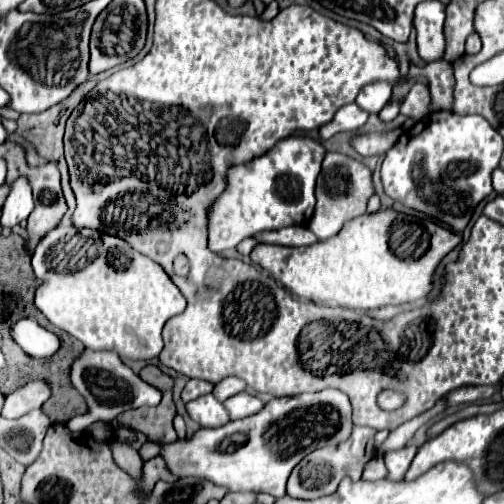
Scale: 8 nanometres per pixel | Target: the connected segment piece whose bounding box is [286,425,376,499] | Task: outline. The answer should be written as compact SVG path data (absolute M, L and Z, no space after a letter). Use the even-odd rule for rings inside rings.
M354 425L352 427L352 435L338 443L338 445L328 445L322 449L316 449L312 453L308 453L290 473L288 477L288 487L286 487L286 495L296 497L296 499L318 499L324 497L328 493L334 493L338 483L344 477L352 477L354 481L358 481L362 477L364 465L374 457L376 449L374 449L374 429L372 427L360 427Z

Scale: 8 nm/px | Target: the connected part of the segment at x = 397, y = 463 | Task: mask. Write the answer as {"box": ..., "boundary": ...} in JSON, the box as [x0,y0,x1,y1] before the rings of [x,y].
{"box":[384,447,416,481],"boundary":[[[404,447],[404,449],[398,449],[398,451],[388,451],[384,455],[384,461],[386,461],[386,469],[388,469],[388,475],[386,479],[390,481],[402,481],[414,455],[416,455],[416,447]]]}

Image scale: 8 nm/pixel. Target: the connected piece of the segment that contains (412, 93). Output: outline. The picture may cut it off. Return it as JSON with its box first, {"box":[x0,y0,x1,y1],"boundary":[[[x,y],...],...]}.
{"box":[400,83,430,121],"boundary":[[[414,83],[400,105],[400,113],[418,121],[428,113],[428,103],[430,103],[428,87],[424,83]]]}

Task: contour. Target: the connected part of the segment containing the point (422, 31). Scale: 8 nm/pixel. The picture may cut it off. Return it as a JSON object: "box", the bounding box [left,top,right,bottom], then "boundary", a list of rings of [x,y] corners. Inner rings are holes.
{"box":[414,1,444,61],"boundary":[[[422,1],[414,9],[414,29],[418,33],[418,53],[424,61],[440,61],[444,53],[444,5],[440,1]]]}

